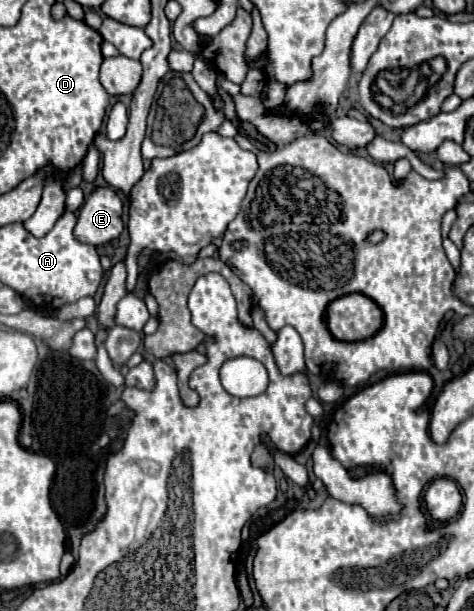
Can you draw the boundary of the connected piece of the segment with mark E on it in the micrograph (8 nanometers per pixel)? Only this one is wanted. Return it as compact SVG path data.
M112 187L96 189L82 205L74 227L80 243L104 245L124 231L124 203Z

